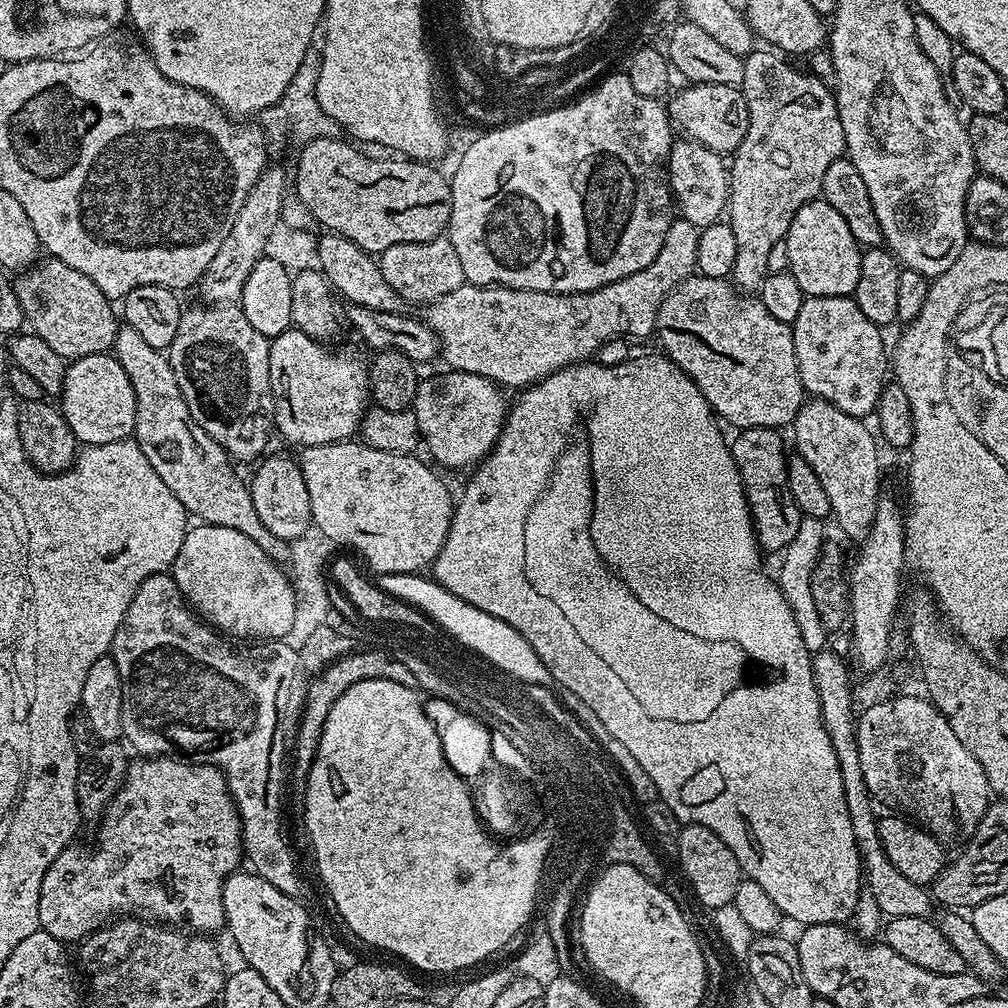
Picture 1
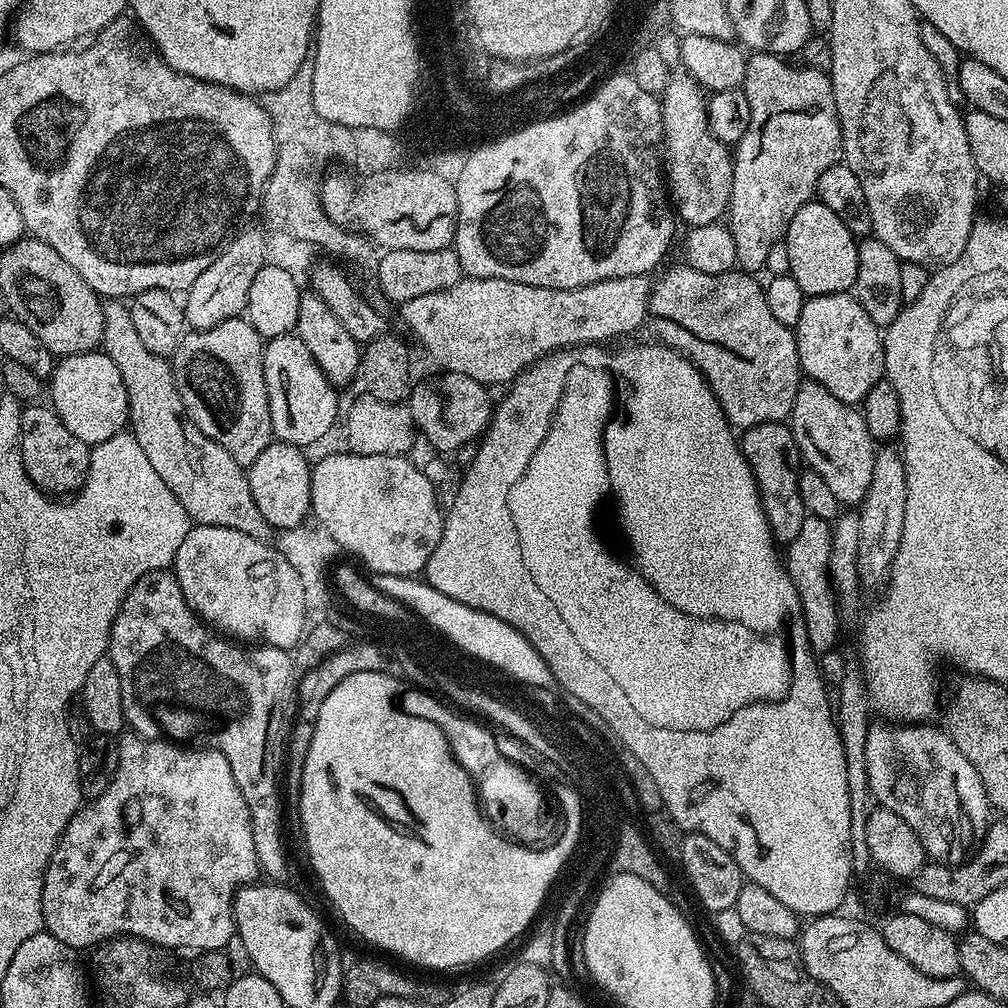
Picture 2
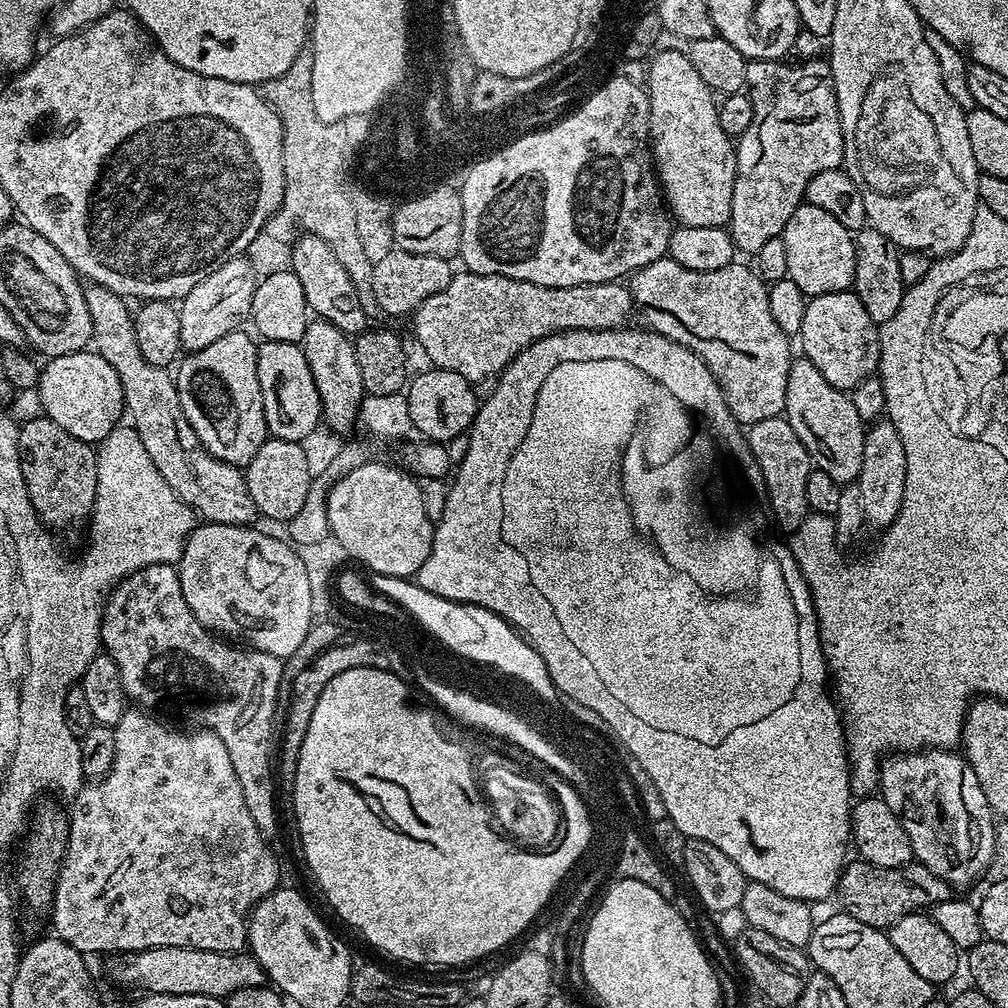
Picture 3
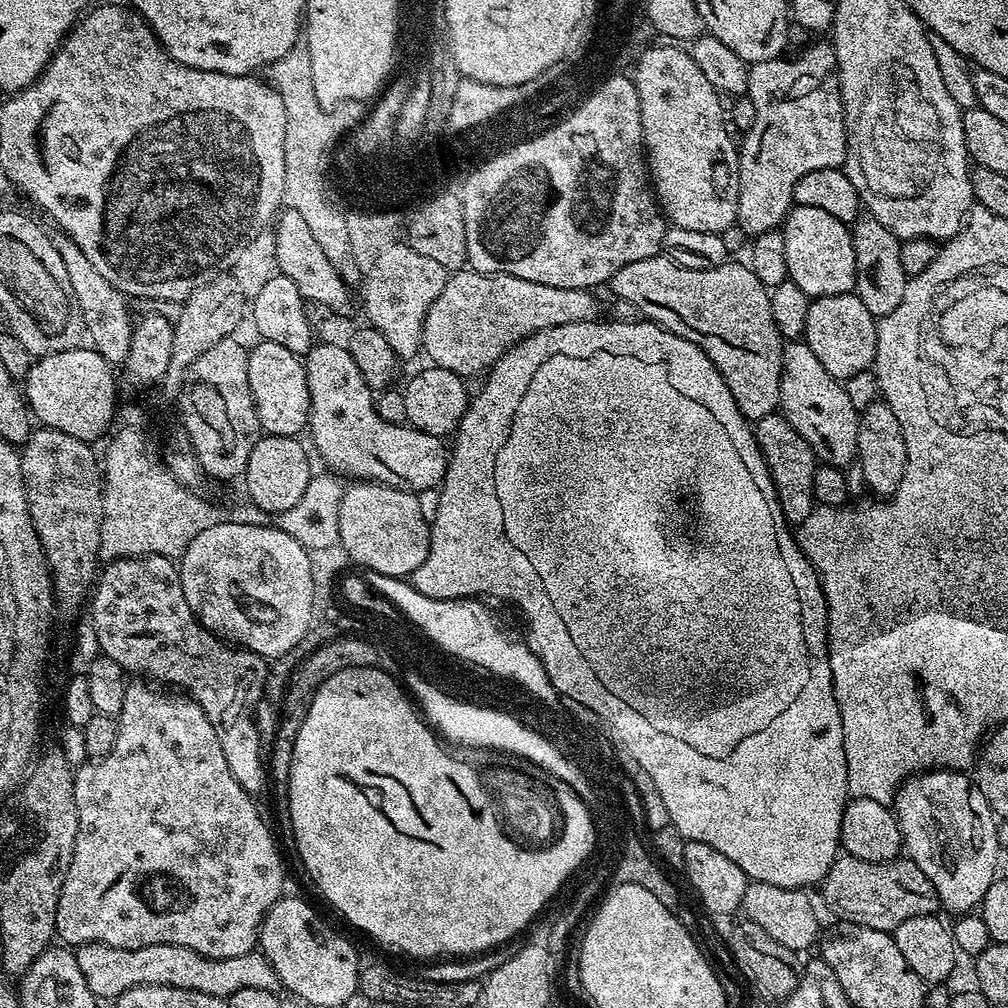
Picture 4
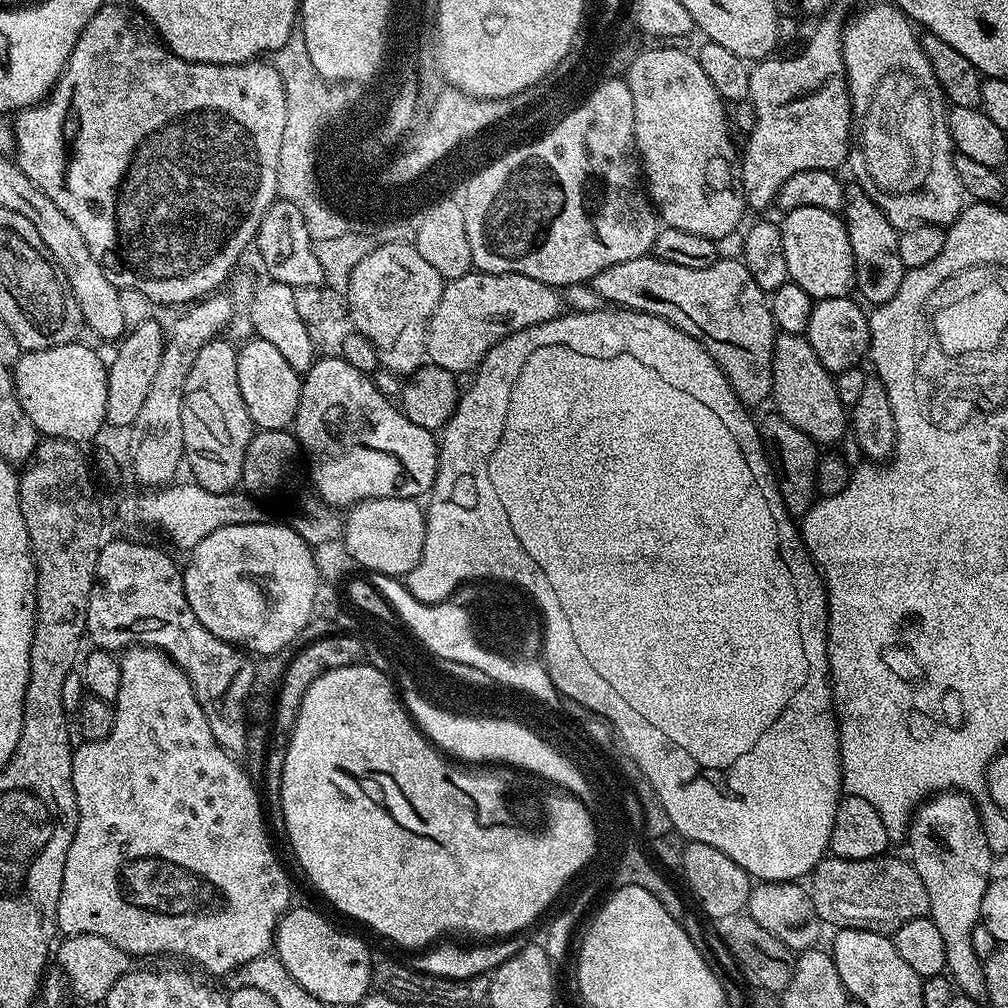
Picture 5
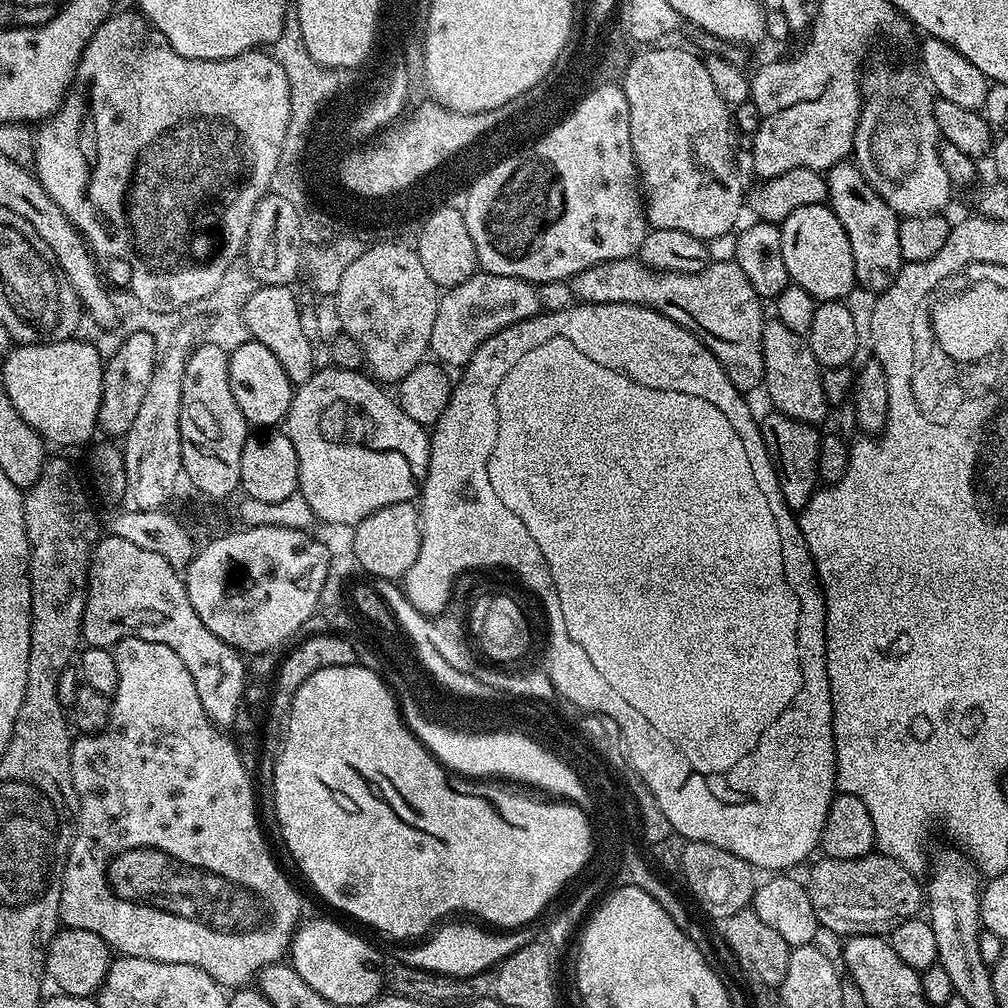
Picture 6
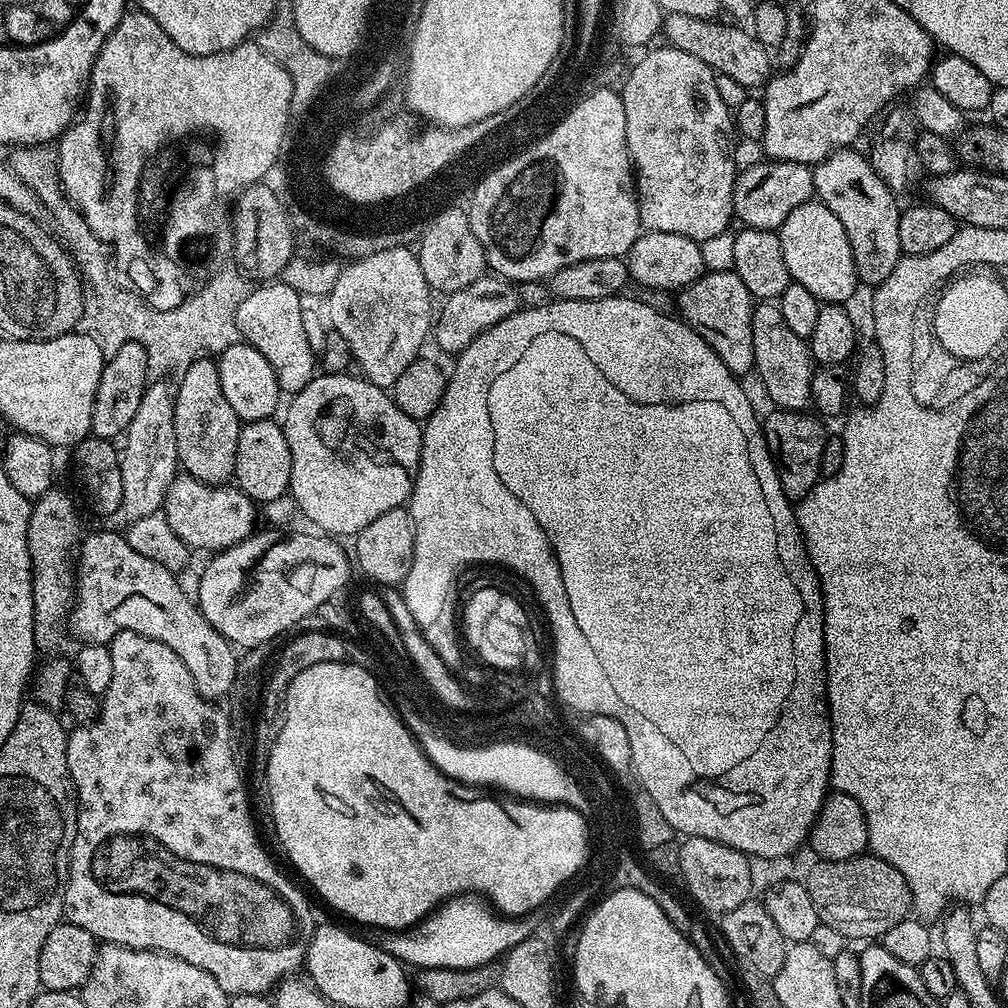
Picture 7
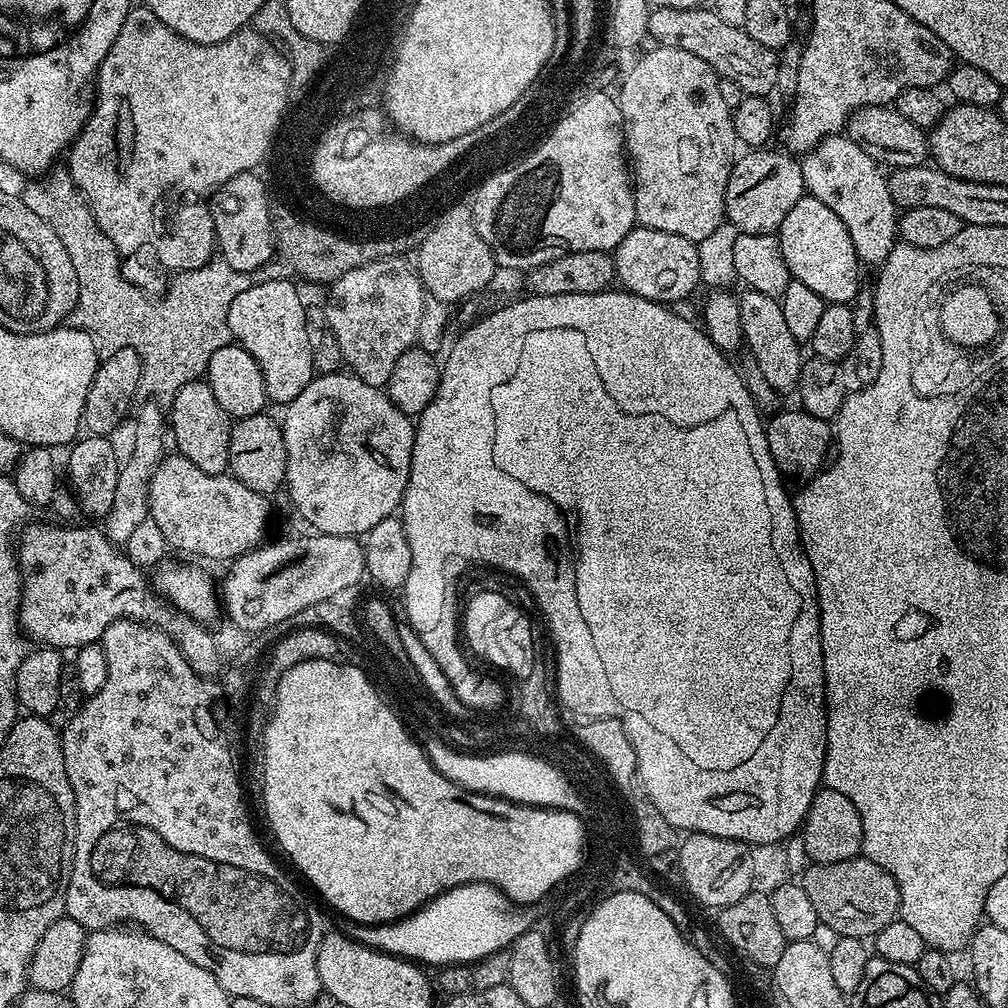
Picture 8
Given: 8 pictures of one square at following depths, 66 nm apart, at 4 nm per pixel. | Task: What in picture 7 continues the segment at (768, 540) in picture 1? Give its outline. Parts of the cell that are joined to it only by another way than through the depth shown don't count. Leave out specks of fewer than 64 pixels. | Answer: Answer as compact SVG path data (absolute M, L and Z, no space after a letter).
M776 408L762 422L764 440L776 463L783 493L793 502L799 502L805 497L820 479L822 452L828 437L827 431L820 424L822 422L815 415L812 417L808 414L793 409Z

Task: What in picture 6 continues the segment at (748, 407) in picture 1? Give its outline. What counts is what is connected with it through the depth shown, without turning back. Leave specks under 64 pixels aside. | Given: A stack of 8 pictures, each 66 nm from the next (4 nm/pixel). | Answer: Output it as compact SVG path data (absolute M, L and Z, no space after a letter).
M627 256L621 260L598 262L586 270L582 270L570 281L575 299L582 304L637 304L643 308L652 308L670 318L678 326L693 332L704 345L718 358L718 362L726 370L733 386L741 394L749 394L763 383L765 362L762 358L762 330L766 323L766 315L762 312L763 301L750 286L746 274L731 260L718 260L709 263L706 270L694 274L681 272L656 272L646 267L638 258Z

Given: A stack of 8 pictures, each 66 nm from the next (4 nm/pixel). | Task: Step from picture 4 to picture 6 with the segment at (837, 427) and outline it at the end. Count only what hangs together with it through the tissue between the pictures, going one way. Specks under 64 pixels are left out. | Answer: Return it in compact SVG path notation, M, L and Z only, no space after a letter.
M772 318L762 330L761 352L765 362L762 388L768 391L772 399L771 407L800 423L820 426L828 416L830 405L822 386L823 371L807 339L790 330L790 326L782 326L780 320Z

